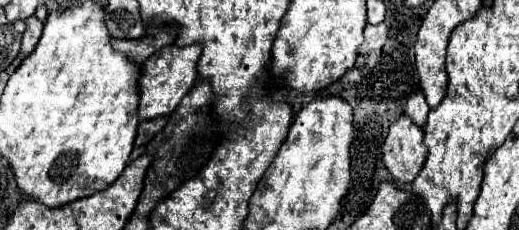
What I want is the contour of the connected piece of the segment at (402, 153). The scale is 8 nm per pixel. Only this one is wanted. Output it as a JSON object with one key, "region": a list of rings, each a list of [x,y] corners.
{"region":[[[407,115],[395,119],[383,143],[383,163],[393,179],[401,185],[411,183],[423,167],[425,157],[427,147],[423,143],[423,129],[419,129],[419,125],[415,125]]]}

